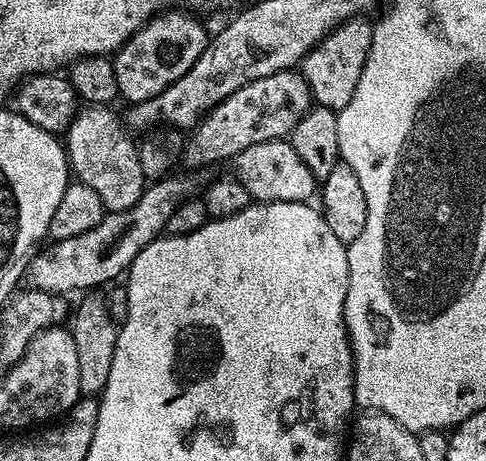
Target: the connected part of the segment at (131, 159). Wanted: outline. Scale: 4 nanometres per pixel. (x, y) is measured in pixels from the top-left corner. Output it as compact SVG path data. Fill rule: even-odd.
M107 106L80 107L65 133L65 151L74 179L89 186L89 190L97 190L97 198L101 198L107 212L120 212L139 201L145 181L136 141L131 141L132 133L125 127L120 113L118 116L111 111L115 110Z

